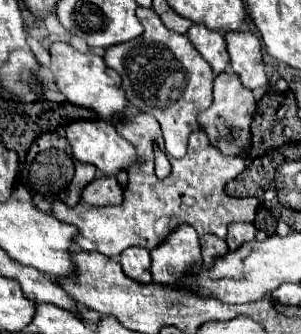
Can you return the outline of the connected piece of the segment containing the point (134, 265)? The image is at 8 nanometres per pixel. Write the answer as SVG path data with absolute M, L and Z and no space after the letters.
M128 247L120 255L120 265L128 277L132 277L138 283L152 281L150 273L150 253L144 247Z

